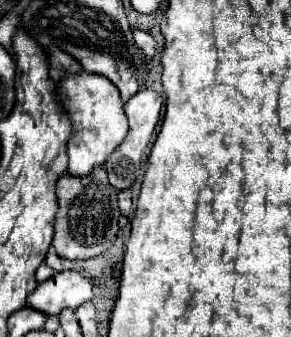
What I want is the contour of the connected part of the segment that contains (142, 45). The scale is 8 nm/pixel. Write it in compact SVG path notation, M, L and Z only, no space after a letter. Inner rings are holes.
M130 26L130 30L132 30L132 36L134 36L134 44L136 44L136 48L140 48L142 54L144 54L144 58L150 60L150 58L154 56L156 42L152 40L152 36L150 36L148 32L142 32L142 30L134 28L134 26Z

